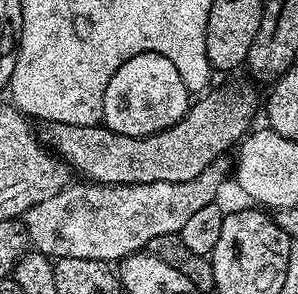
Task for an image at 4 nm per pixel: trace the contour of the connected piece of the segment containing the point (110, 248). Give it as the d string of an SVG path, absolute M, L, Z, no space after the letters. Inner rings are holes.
M225 159L212 161L200 177L183 182L143 183L142 185L95 185L92 183L70 183L59 195L35 203L23 215L25 233L29 244L36 252L45 253L51 259L95 259L106 263L117 263L132 253L140 253L159 235L180 234L190 215L195 215L202 207L214 204L218 200L217 192L225 181L225 172L231 165Z

